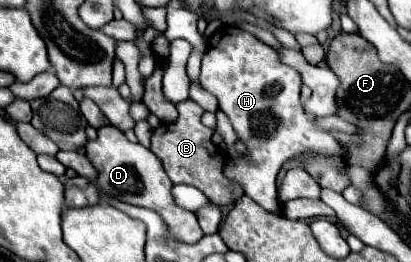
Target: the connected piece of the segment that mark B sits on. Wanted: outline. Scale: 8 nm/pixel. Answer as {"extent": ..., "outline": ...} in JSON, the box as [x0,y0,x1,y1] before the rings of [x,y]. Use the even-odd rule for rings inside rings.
{"extent":[149,102,243,206],"outline":[[[193,102],[179,104],[179,116],[175,122],[163,122],[153,130],[149,150],[161,160],[165,172],[173,180],[173,184],[189,184],[199,188],[211,202],[217,206],[231,206],[243,196],[243,188],[239,182],[229,180],[225,176],[225,152],[213,146],[211,134],[213,130],[201,124],[203,108]]]}

